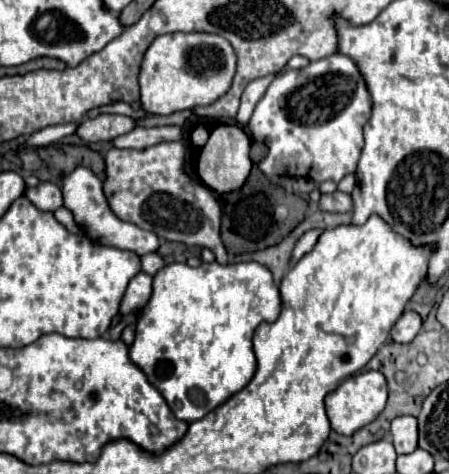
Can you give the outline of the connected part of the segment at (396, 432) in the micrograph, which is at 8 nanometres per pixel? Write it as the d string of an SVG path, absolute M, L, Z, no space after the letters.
M399 416L391 422L391 438L397 454L409 454L417 450L417 418Z

